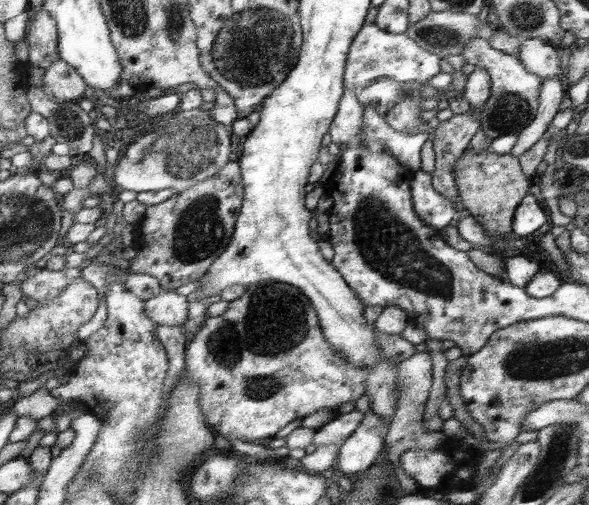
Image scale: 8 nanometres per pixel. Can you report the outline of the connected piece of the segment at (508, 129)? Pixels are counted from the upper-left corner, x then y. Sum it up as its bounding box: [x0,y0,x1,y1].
[460,36,543,139]

